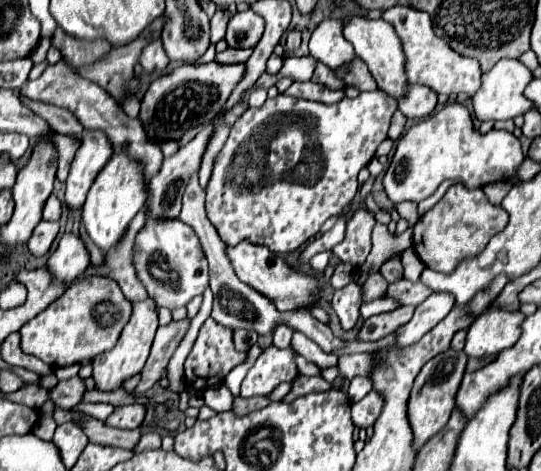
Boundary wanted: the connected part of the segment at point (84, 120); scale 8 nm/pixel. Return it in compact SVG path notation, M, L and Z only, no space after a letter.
M60 61L58 65L48 65L48 69L42 73L40 79L32 81L32 83L26 83L22 89L20 89L20 95L22 97L28 97L32 101L42 101L42 103L52 103L52 105L58 105L58 107L66 107L70 109L78 121L84 125L84 129L100 129L108 135L108 139L112 141L114 149L116 151L122 151L124 143L128 145L128 153L142 161L144 163L144 171L146 171L146 181L150 175L156 175L158 173L158 167L162 165L162 151L158 145L150 143L146 139L146 133L142 129L142 123L138 119L130 119L122 107L118 107L116 99L110 97L106 91L102 91L102 87L78 77L74 73L74 69L70 65L66 65L64 61Z

